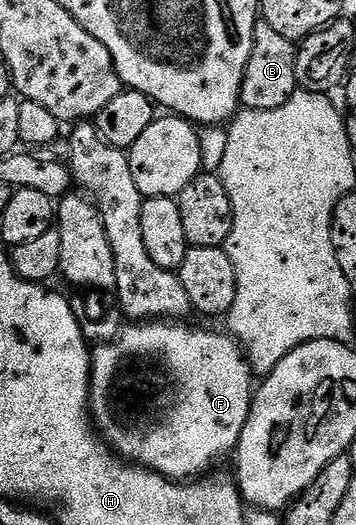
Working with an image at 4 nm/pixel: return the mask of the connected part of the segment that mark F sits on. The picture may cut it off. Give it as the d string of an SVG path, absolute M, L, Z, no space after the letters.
M158 319L122 328L112 341L92 350L93 370L89 376L91 420L109 448L126 462L144 465L178 483L208 474L212 465L236 450L255 392L253 368L228 332L212 333L185 324L189 323Z

